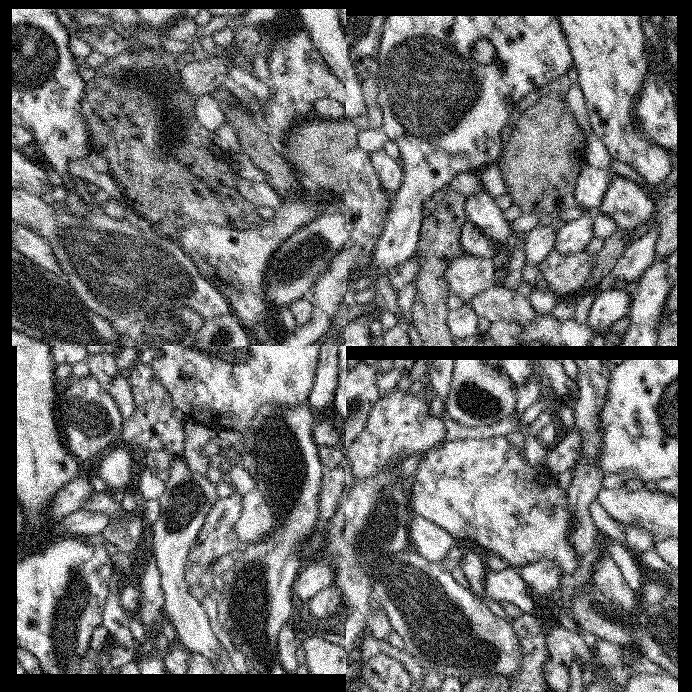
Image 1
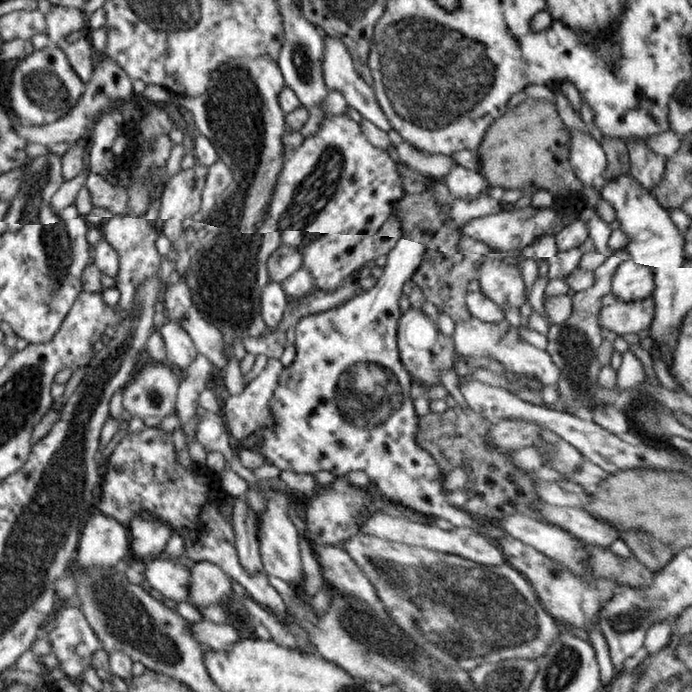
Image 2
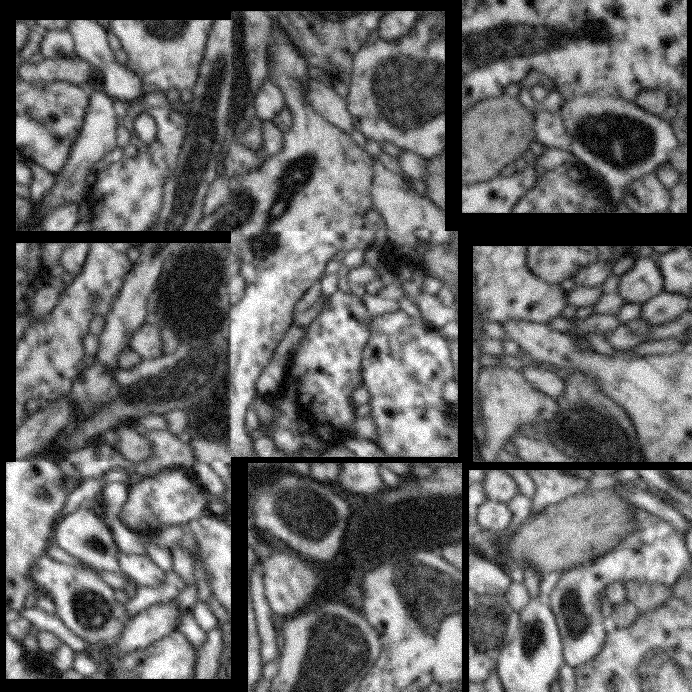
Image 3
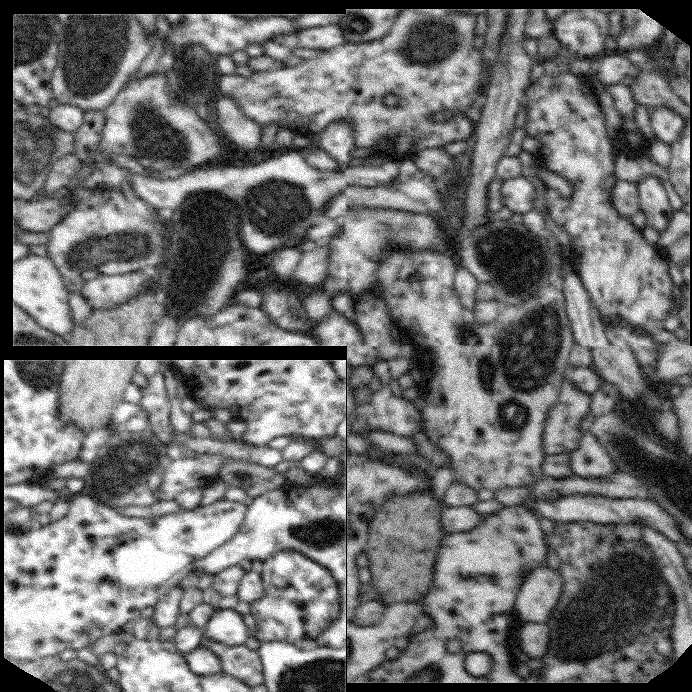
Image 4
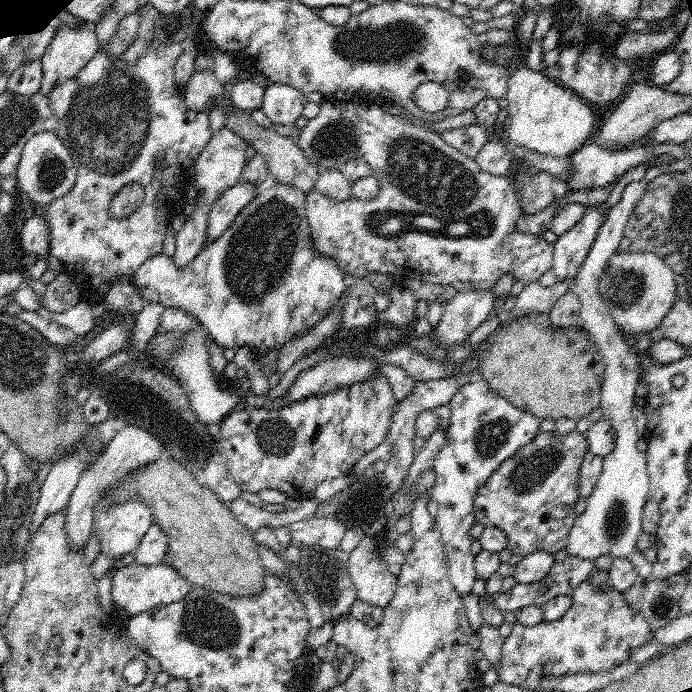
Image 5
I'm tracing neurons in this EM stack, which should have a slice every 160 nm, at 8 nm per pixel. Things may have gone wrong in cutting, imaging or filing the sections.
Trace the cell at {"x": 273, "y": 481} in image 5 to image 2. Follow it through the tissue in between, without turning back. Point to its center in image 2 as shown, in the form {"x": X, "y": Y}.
{"x": 425, "y": 352}

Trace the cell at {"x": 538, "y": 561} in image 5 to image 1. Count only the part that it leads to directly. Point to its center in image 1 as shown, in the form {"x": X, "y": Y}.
{"x": 612, "y": 305}

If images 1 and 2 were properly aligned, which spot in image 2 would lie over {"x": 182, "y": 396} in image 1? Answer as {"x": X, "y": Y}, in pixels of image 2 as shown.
{"x": 152, "y": 67}

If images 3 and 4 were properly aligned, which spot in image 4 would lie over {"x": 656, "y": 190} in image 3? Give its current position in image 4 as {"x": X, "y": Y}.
{"x": 243, "y": 687}

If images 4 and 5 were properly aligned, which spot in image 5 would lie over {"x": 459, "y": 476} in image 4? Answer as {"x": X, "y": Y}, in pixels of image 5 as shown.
{"x": 522, "y": 310}

